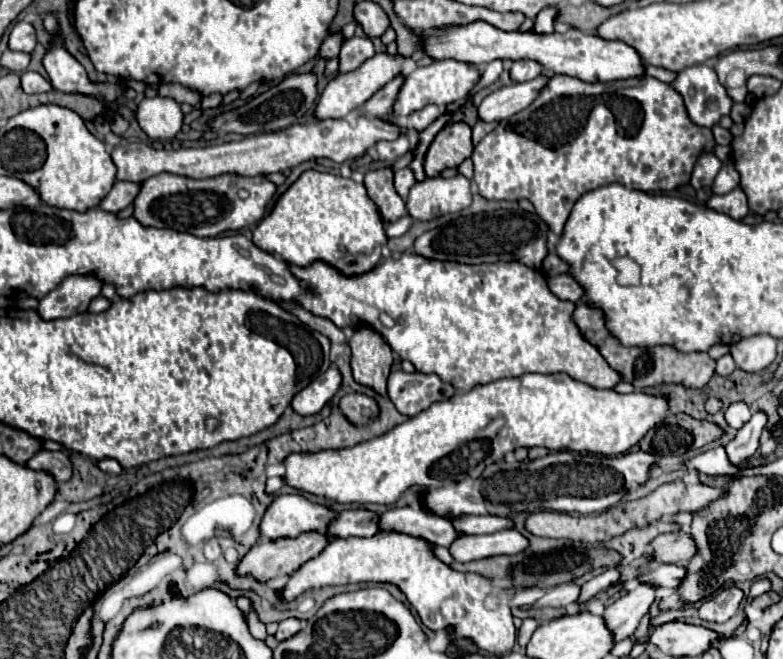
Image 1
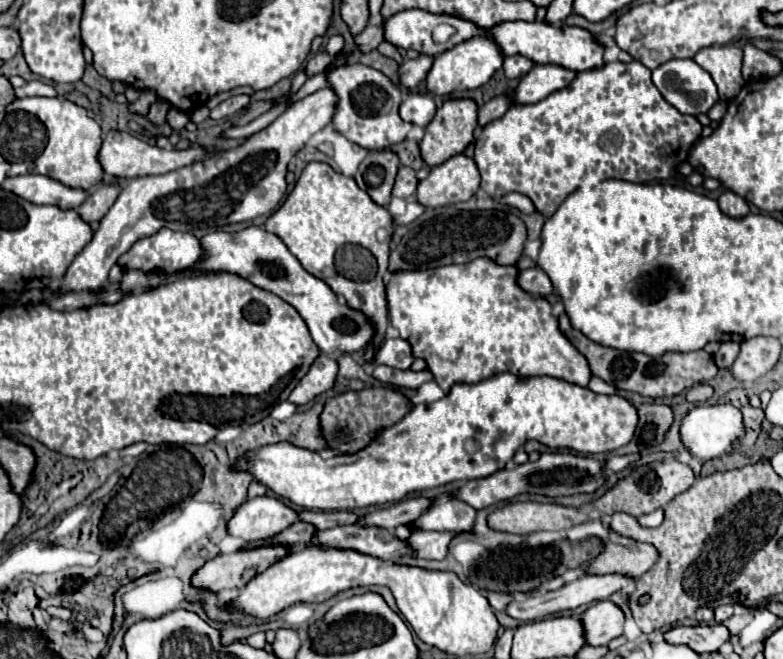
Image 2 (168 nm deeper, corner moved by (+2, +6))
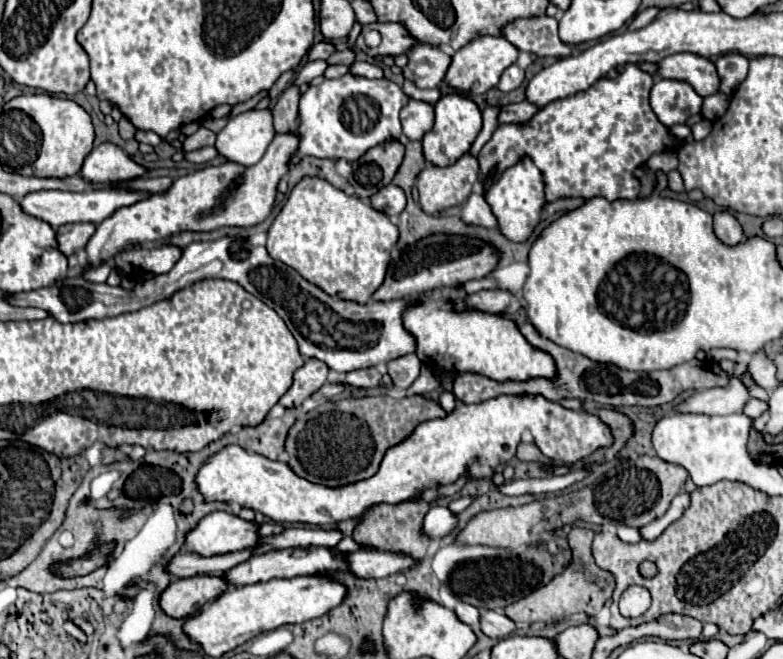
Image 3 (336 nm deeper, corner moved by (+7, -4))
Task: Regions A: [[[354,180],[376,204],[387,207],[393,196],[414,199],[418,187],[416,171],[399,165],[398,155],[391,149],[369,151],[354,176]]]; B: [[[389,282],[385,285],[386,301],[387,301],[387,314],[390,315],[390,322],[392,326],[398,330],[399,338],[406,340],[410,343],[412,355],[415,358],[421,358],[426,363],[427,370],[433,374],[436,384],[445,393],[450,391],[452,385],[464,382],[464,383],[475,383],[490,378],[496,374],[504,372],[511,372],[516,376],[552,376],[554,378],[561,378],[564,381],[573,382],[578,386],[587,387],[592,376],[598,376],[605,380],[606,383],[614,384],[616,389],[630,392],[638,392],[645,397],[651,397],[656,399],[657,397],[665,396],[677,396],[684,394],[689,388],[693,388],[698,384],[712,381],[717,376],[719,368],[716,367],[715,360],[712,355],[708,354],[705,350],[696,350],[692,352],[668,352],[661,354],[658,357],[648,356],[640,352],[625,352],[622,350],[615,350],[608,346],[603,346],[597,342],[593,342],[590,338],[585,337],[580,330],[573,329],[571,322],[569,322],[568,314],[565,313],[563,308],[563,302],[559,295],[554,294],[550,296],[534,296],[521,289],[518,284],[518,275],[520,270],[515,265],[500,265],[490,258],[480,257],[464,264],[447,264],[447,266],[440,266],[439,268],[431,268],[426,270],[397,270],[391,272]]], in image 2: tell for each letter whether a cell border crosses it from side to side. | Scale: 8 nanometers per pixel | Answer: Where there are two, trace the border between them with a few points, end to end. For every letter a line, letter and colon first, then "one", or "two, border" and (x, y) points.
A: two, border (399, 165), (391, 189), (392, 196)
B: two, border (545, 296), (552, 304), (552, 312), (558, 322), (559, 330), (583, 355), (593, 375)

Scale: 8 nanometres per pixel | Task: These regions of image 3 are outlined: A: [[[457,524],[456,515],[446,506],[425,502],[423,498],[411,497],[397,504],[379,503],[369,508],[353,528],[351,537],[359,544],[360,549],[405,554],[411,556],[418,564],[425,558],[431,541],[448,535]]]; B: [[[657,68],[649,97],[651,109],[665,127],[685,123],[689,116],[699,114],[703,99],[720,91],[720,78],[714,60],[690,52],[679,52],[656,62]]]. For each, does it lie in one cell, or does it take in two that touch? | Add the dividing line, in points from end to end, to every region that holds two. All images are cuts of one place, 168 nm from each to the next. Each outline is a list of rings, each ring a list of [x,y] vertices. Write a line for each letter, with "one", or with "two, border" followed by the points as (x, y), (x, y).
A: two, border (432, 504), (423, 516), (421, 529), (432, 539)
B: two, border (656, 79), (669, 78), (686, 81), (703, 98)

